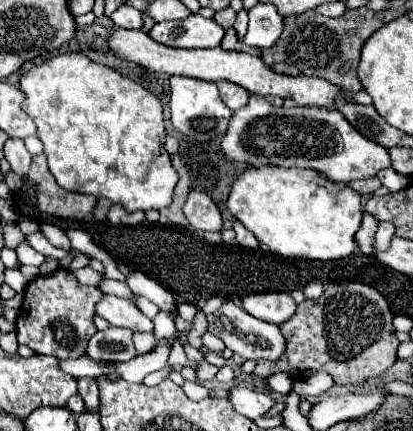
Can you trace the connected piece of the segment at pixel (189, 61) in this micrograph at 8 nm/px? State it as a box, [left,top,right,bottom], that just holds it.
[107,27,345,107]

